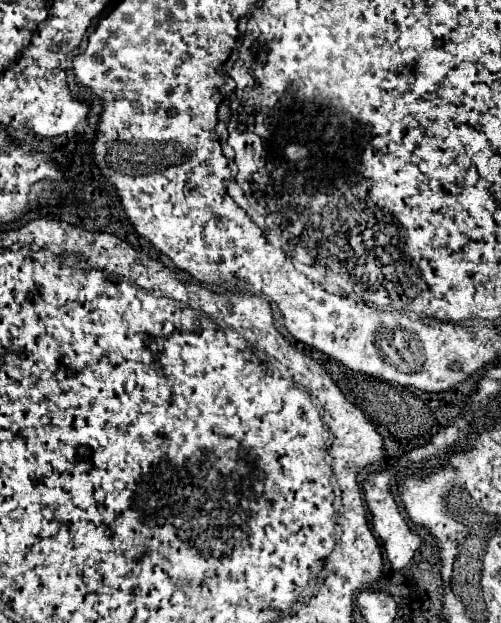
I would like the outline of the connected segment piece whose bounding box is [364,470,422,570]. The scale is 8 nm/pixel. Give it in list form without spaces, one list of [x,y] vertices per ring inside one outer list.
[[[388,470],[376,472],[376,480],[364,480],[364,498],[366,498],[366,504],[372,512],[372,528],[384,540],[386,554],[388,554],[388,560],[390,560],[392,568],[402,570],[412,560],[416,548],[422,544],[422,538],[406,526],[406,520],[400,514],[400,510],[396,506],[396,500],[390,492],[390,480],[392,480],[392,472],[388,472]]]

